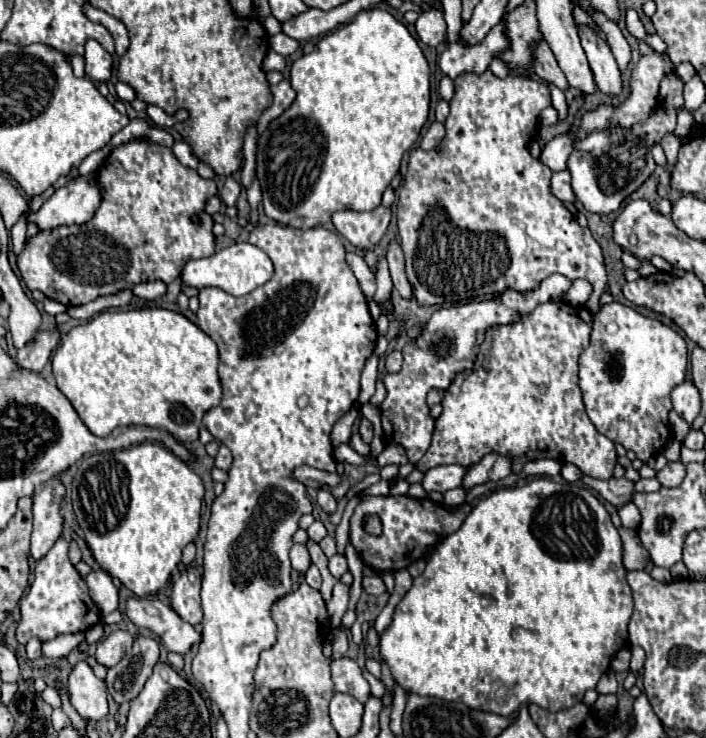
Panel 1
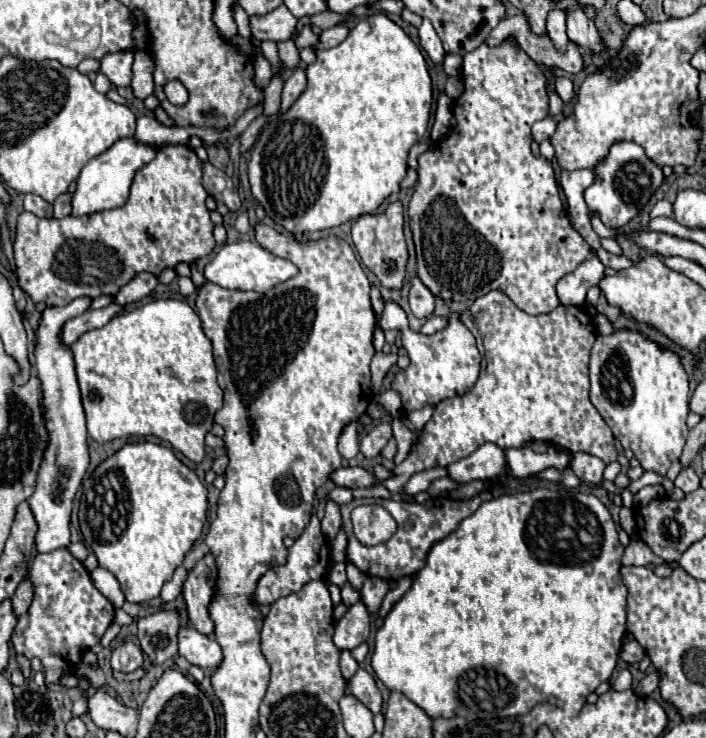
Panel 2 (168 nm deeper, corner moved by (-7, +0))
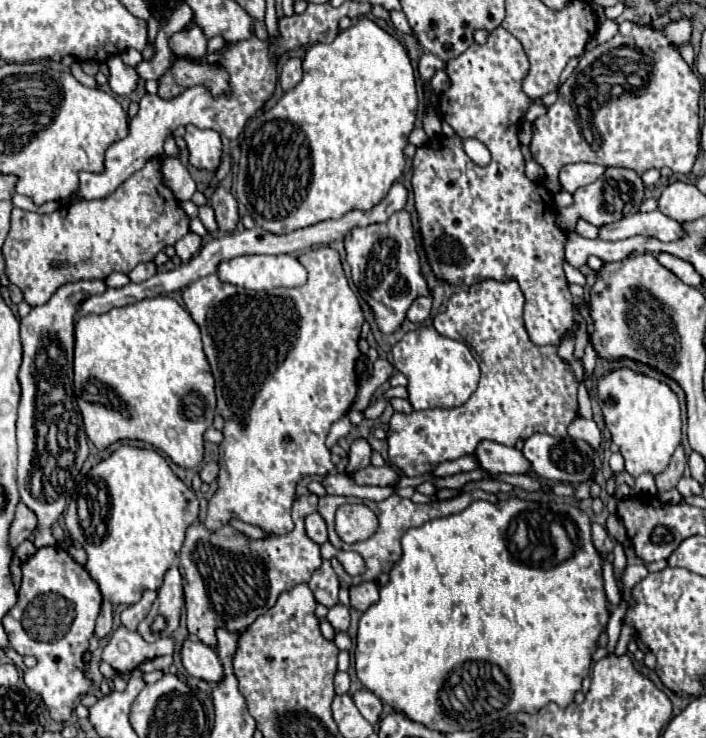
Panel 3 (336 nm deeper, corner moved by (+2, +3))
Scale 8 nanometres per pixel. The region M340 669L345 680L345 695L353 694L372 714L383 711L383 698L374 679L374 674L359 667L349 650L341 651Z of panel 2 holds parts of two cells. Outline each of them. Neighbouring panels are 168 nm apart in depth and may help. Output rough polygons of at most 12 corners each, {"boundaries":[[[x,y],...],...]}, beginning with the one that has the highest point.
{"boundaries":[[[349,650],[341,651],[339,665],[345,680],[345,695],[351,694],[349,683],[359,670]],[[359,667],[349,683],[372,714],[383,711],[383,698],[374,674]]]}

